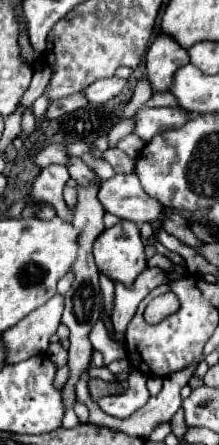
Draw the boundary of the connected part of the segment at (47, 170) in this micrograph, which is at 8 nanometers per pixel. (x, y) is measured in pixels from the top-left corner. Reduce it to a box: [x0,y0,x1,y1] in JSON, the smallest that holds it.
[30,165,72,221]

